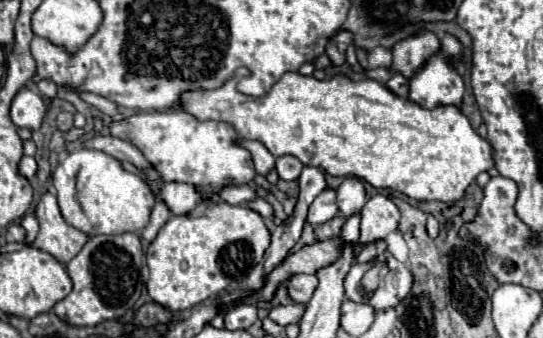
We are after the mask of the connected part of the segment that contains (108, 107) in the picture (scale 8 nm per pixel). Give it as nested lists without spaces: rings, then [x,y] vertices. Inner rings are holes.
[[[77,92],[77,94],[79,94],[79,98],[81,98],[81,100],[85,100],[85,102],[89,102],[89,104],[93,104],[93,106],[97,106],[101,112],[109,114],[113,120],[123,118],[123,114],[119,114],[119,112],[117,112],[117,106],[115,106],[111,100],[103,98],[103,96],[97,96],[97,94],[89,94],[89,92]]]

